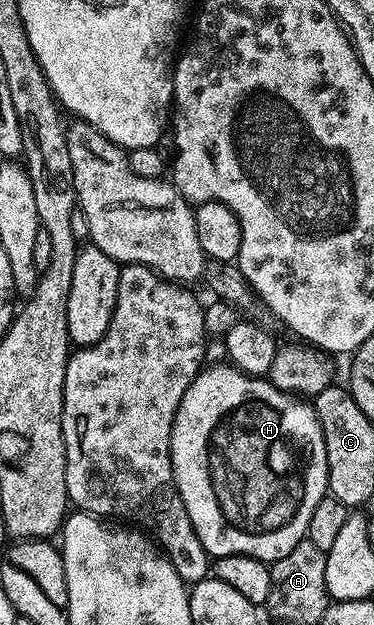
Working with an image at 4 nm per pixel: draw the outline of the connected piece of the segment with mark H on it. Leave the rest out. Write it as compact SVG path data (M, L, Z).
M209 365L197 372L191 381L187 393L183 393L183 401L179 401L179 409L175 413L175 421L171 429L171 465L175 485L179 489L179 497L187 509L187 517L191 517L191 525L210 557L223 555L250 555L262 559L272 565L279 557L287 557L295 545L306 538L311 521L311 513L315 513L315 505L327 494L329 478L327 477L327 445L323 441L323 429L319 425L319 417L313 412L312 402L290 392L279 390L268 378L256 375L245 375L238 367L232 365Z

